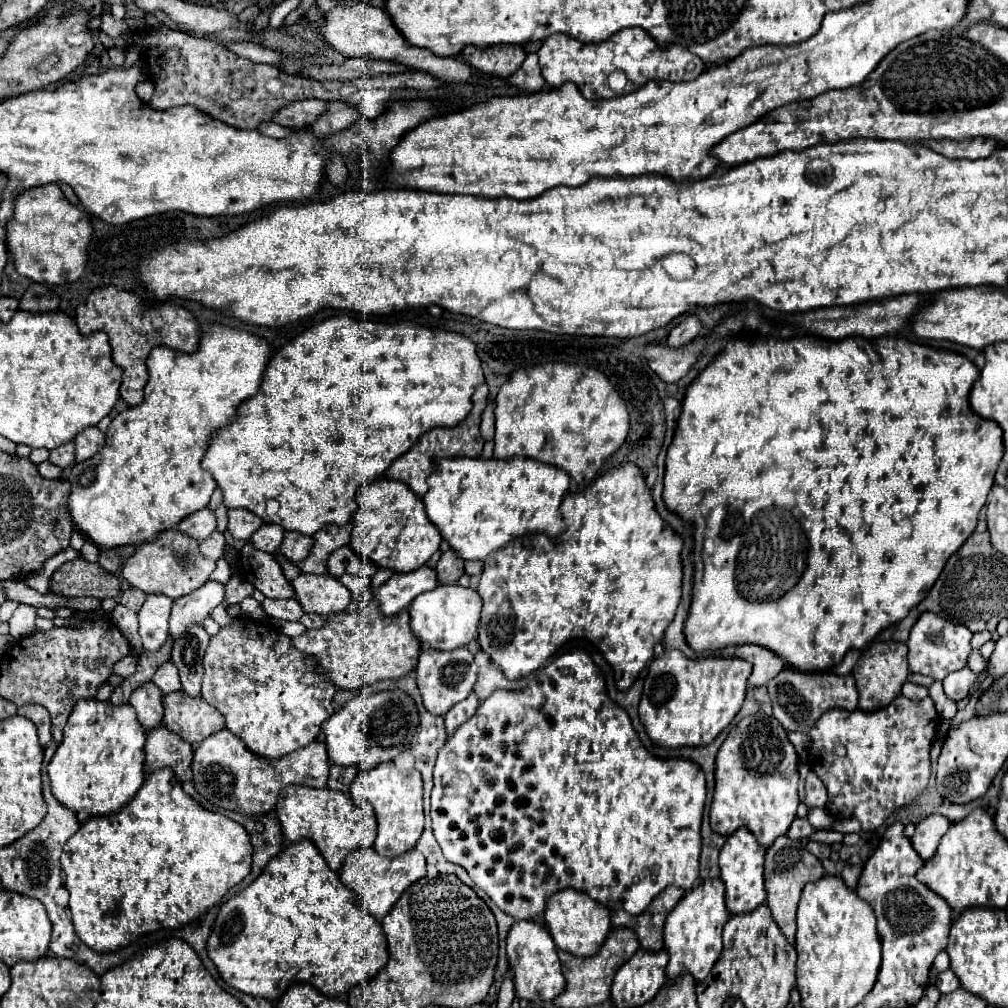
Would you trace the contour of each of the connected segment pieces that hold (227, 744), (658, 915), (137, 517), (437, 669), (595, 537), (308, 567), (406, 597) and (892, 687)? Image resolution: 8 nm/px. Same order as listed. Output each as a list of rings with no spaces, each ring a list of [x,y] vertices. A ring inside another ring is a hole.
[[[221,729],[195,747],[191,763],[195,789],[213,805],[239,811],[245,815],[261,815],[277,805],[279,791],[289,783],[309,783],[307,787],[325,787],[329,775],[329,755],[323,741],[313,741],[301,751],[293,751],[281,759],[265,759],[249,751],[249,747],[229,729]]]
[[[667,887],[641,915],[629,915],[621,909],[611,913],[611,925],[613,927],[629,927],[637,933],[641,947],[647,951],[659,951],[663,947],[663,925],[667,915],[673,911],[673,907],[679,903],[679,899],[685,895],[683,889]]]
[[[209,323],[199,335],[197,351],[191,355],[165,345],[151,349],[147,357],[149,383],[145,387],[143,401],[113,417],[105,433],[105,447],[91,459],[75,463],[71,471],[71,495],[67,509],[75,527],[101,547],[139,545],[155,539],[161,531],[175,527],[183,517],[195,513],[197,509],[207,507],[209,497],[217,489],[217,481],[201,467],[205,445],[213,431],[231,421],[235,407],[259,391],[269,357],[269,341],[223,323]]]
[[[467,647],[453,649],[453,651],[441,651],[441,649],[423,649],[419,657],[419,665],[415,669],[417,673],[417,687],[423,697],[423,705],[435,713],[435,715],[445,715],[455,703],[463,701],[477,679],[477,663],[473,659],[473,653]]]
[[[623,463],[597,477],[581,491],[569,491],[561,503],[565,531],[551,539],[545,533],[529,533],[509,541],[485,559],[479,581],[483,611],[479,641],[509,681],[539,669],[565,641],[585,637],[597,645],[615,671],[621,691],[627,691],[641,669],[653,659],[655,645],[675,617],[683,583],[683,537],[673,533],[655,511],[651,489],[645,481],[635,485],[633,463]]]
[[[353,521],[347,525],[325,525],[321,531],[313,535],[315,545],[305,561],[299,561],[297,567],[301,573],[315,573],[315,575],[329,575],[325,569],[325,561],[331,557],[331,553],[343,545],[349,545],[349,537],[353,531]]]
[[[423,565],[417,573],[395,573],[385,585],[375,591],[375,599],[381,603],[385,615],[399,613],[409,607],[411,601],[437,587],[437,573],[431,567]]]
[[[885,641],[885,643],[871,643],[859,657],[857,665],[853,667],[851,673],[857,681],[859,689],[859,709],[863,711],[877,711],[889,705],[899,693],[901,685],[909,677],[909,667],[907,667],[907,645],[899,641]]]

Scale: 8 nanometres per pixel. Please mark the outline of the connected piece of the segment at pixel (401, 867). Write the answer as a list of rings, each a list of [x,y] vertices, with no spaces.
[[[367,847],[367,849],[351,851],[345,857],[345,863],[339,871],[339,877],[341,877],[341,881],[345,881],[345,885],[349,889],[357,891],[359,899],[367,905],[369,913],[377,921],[381,921],[389,913],[389,909],[395,905],[395,901],[401,897],[401,893],[411,883],[415,883],[417,879],[421,879],[425,875],[425,867],[427,867],[425,855],[419,853],[417,849],[411,849],[403,855],[397,855],[397,857],[389,859],[389,857],[381,857],[373,847]]]

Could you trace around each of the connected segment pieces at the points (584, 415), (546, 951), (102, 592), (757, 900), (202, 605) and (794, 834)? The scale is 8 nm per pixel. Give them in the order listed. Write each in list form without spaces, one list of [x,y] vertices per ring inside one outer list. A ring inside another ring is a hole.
[[[543,363],[519,369],[501,385],[495,399],[495,457],[533,457],[561,467],[569,477],[587,485],[603,461],[613,455],[629,433],[629,413],[609,379],[593,367]]]
[[[515,921],[507,937],[507,957],[513,969],[517,997],[529,1001],[553,1001],[561,989],[565,989],[565,975],[561,973],[561,961],[557,947],[549,931],[535,921]]]
[[[83,557],[67,561],[51,577],[51,591],[63,597],[117,597],[121,581],[115,573],[105,571],[99,563],[89,563]]]
[[[737,829],[737,833],[727,837],[719,853],[721,879],[725,883],[725,899],[731,915],[753,911],[757,905],[765,903],[765,885],[763,885],[763,863],[765,863],[765,847],[757,845],[757,839],[747,829]]]
[[[207,581],[197,591],[175,599],[169,619],[169,633],[177,639],[189,623],[201,623],[221,601],[225,599],[225,585],[219,581]]]
[[[797,817],[797,819],[791,823],[791,829],[789,829],[787,837],[789,837],[789,839],[807,839],[813,831],[815,831],[815,829],[811,827],[811,823],[809,823],[807,819],[799,819],[799,817]]]

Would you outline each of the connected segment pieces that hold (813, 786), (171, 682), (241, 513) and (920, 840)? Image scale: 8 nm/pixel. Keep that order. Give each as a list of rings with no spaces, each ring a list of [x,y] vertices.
[[[809,771],[805,777],[805,805],[809,807],[825,807],[827,803],[827,789],[821,779]]]
[[[167,661],[163,663],[155,675],[153,675],[153,683],[167,695],[167,693],[173,693],[173,691],[179,691],[181,689],[181,683],[179,683],[179,673],[177,673],[177,667]]]
[[[229,509],[229,525],[227,525],[227,529],[229,529],[229,533],[235,537],[235,539],[245,539],[245,541],[249,541],[251,539],[251,535],[263,525],[263,521],[255,515],[255,513],[251,513],[251,511],[247,511],[247,509]]]
[[[929,815],[925,821],[917,823],[917,829],[915,829],[915,835],[911,837],[911,843],[923,859],[933,857],[939,841],[941,841],[943,833],[947,833],[949,825],[951,823],[943,815]]]

